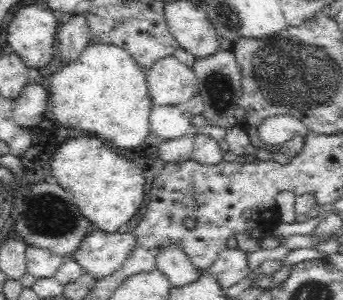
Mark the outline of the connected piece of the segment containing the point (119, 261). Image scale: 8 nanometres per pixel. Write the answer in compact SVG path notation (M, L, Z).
M94 229L70 256L84 268L85 273L98 281L120 269L137 246L137 237L132 232L120 234Z

